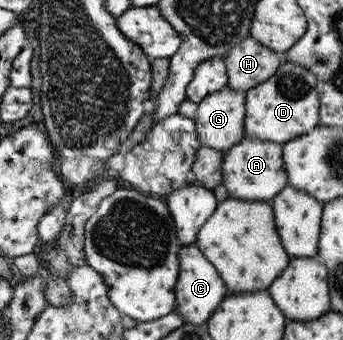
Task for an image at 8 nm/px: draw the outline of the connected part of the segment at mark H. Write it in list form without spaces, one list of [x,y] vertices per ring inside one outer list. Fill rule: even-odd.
[[[250,35],[223,58],[228,70],[228,86],[245,91],[267,81],[283,63],[282,56]]]

